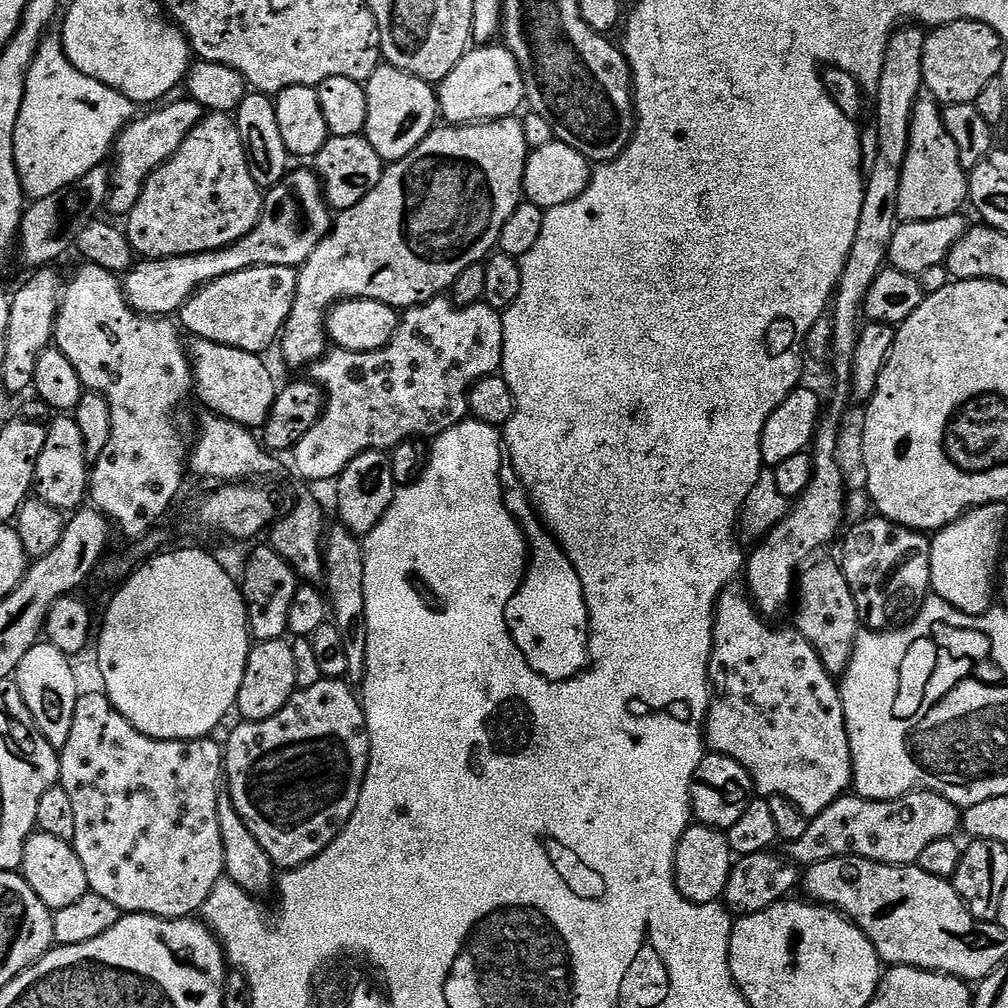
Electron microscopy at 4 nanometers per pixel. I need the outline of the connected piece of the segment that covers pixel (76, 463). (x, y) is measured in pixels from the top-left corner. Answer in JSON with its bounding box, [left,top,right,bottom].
[34,414,90,510]

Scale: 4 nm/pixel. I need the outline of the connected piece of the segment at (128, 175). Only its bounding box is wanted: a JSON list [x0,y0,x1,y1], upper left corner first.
[106,104,200,218]

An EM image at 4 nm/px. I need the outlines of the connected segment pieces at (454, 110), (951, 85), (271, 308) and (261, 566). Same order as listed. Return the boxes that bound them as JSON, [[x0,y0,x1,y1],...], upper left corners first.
[[438,46,525,125],[920,20,1006,106],[179,266,297,353],[242,546,298,642]]

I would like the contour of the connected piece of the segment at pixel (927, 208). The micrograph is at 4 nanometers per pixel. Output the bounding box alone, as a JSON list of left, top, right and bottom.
[896,126,968,221]

